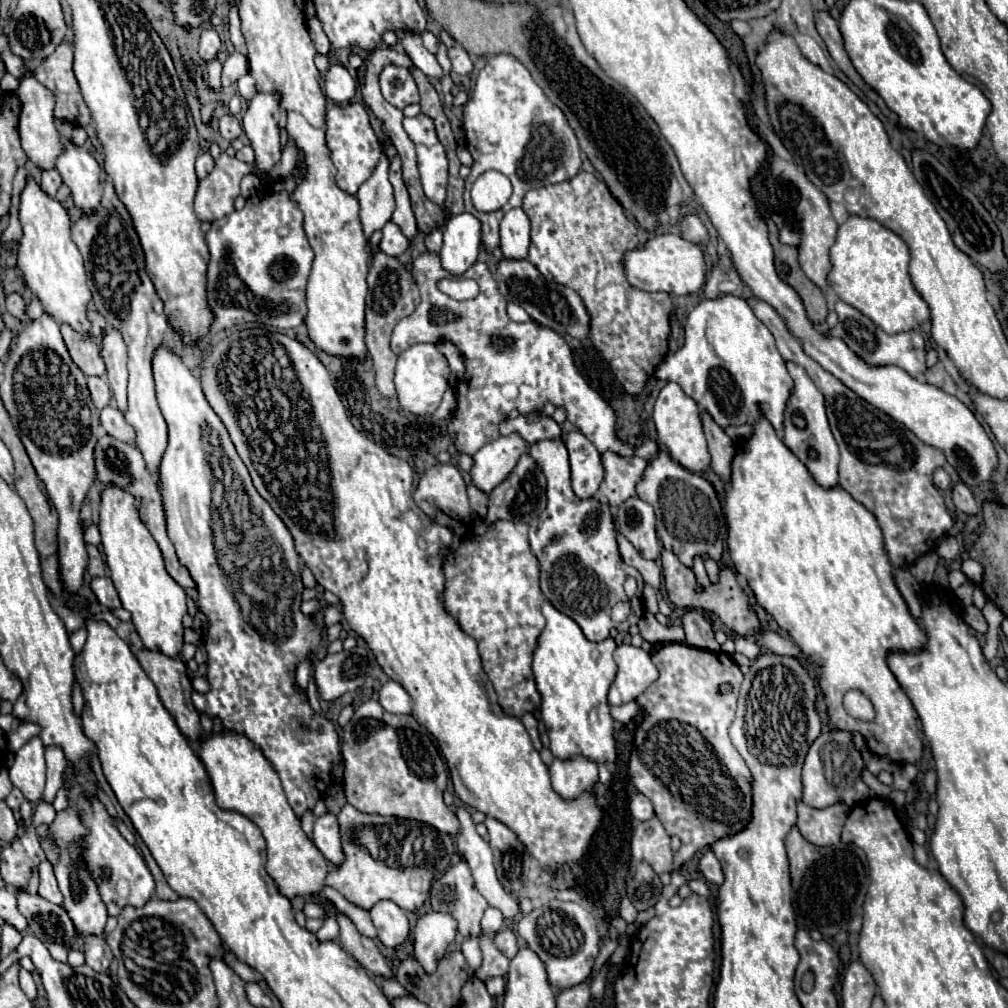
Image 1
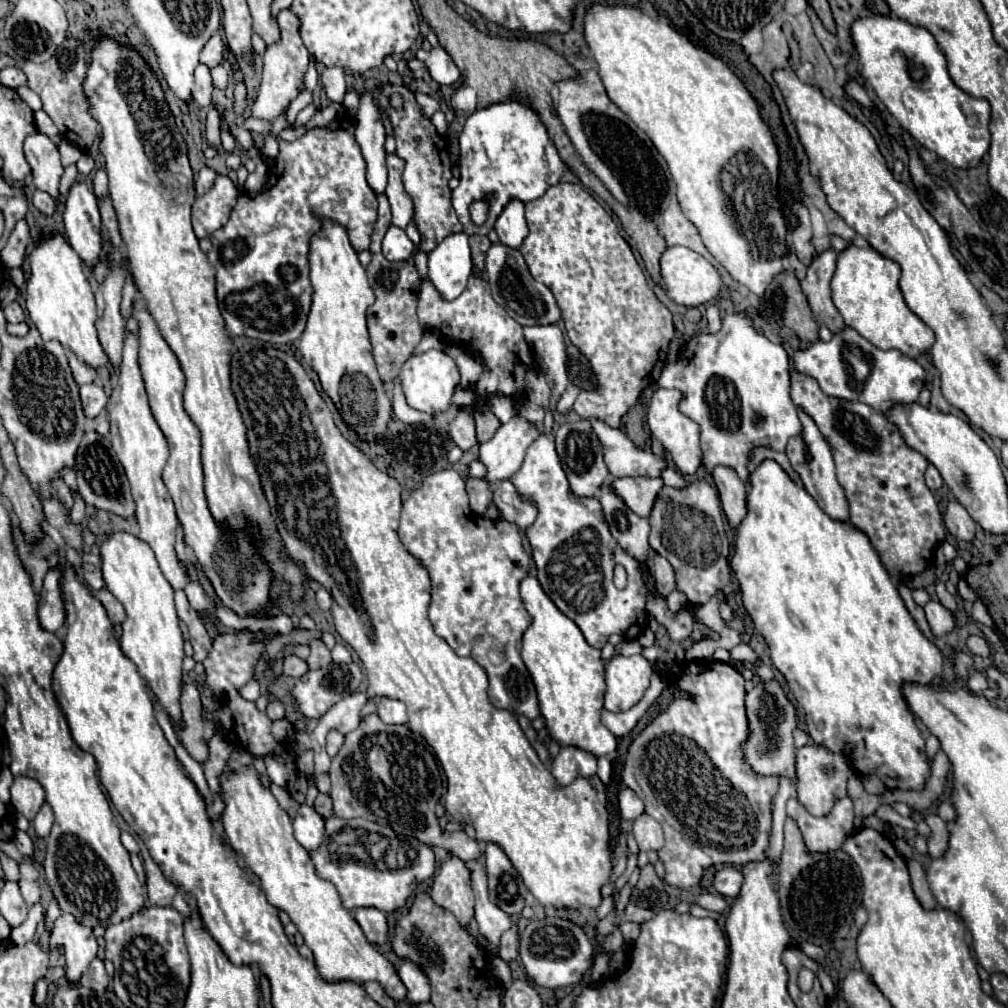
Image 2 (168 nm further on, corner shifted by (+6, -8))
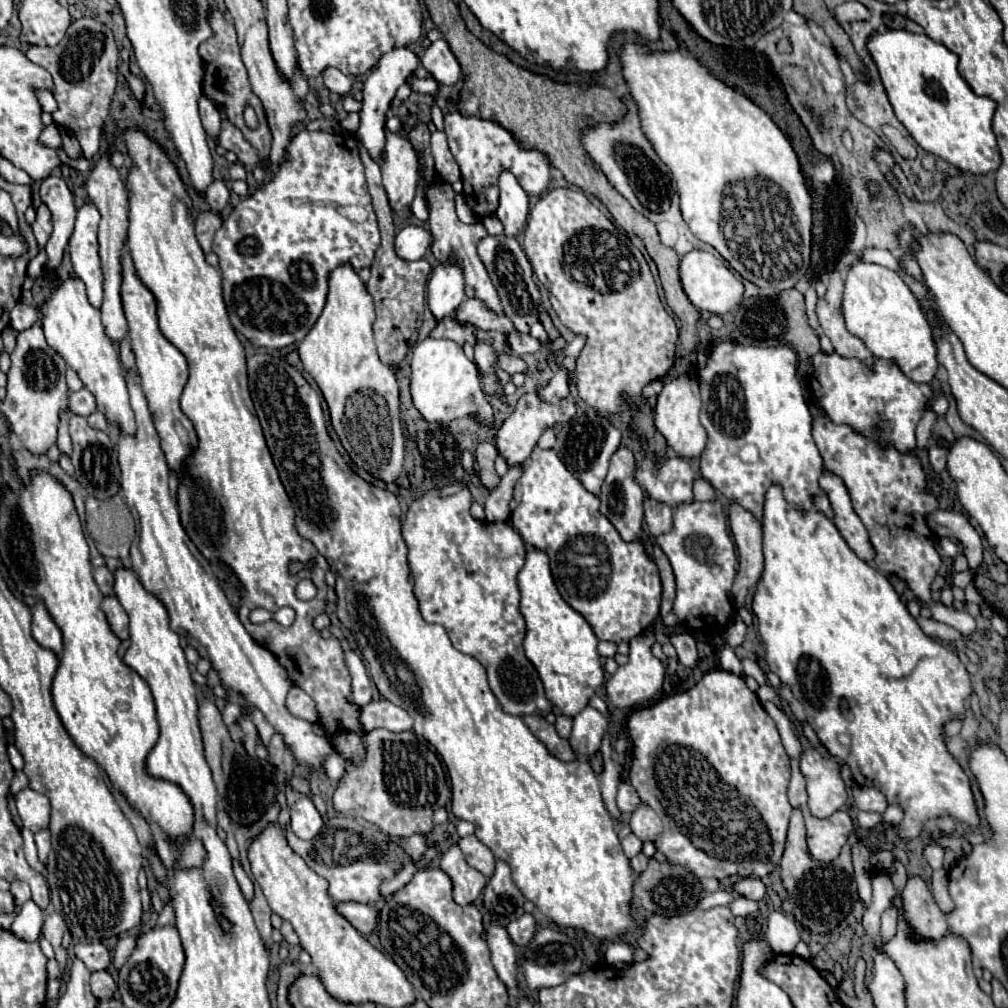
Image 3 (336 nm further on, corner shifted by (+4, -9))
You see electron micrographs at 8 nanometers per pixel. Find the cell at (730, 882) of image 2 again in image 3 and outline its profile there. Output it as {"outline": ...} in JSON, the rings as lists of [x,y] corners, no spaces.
{"outline":[[[746,877],[738,883],[734,883],[732,889],[734,889],[734,893],[738,893],[746,899],[754,899],[754,901],[760,901],[766,893],[766,885],[758,877]]]}

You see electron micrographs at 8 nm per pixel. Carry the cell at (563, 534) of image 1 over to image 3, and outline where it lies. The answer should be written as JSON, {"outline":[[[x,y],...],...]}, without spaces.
{"outline":[[[536,447],[522,463],[522,477],[516,483],[514,499],[518,507],[512,511],[512,525],[526,543],[544,551],[550,557],[550,569],[562,599],[578,611],[592,627],[600,641],[630,641],[640,635],[660,611],[660,577],[658,567],[648,559],[640,541],[626,543],[620,539],[614,525],[598,511],[598,497],[588,493],[582,483],[564,467],[554,449]]]}

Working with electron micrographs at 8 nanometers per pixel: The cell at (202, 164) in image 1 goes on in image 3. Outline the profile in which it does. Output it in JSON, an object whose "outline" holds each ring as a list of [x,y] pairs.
{"outline":[[[214,179],[208,189],[206,189],[206,201],[208,205],[214,209],[214,211],[224,211],[226,205],[228,205],[228,199],[230,199],[230,193],[224,185],[222,179]]]}

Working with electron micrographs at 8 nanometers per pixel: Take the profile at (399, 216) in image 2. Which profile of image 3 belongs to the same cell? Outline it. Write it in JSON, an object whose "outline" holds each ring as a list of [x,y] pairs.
{"outline":[[[386,131],[386,147],[380,159],[382,185],[388,193],[390,207],[402,219],[412,217],[410,203],[416,195],[418,183],[418,159],[412,145],[406,139],[406,131]]]}

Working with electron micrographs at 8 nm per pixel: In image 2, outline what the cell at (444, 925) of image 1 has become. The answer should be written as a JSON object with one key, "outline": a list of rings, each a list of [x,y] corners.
{"outline":[[[402,962],[402,966],[398,968],[398,976],[402,978],[404,986],[408,988],[408,996],[406,996],[408,1006],[430,1002],[430,984],[428,984],[428,978],[422,974],[422,970],[416,964]]]}

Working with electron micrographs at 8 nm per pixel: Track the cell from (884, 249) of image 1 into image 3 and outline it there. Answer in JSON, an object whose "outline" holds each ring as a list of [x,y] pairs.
{"outline":[[[864,261],[852,265],[844,283],[842,311],[848,331],[860,337],[874,357],[894,359],[904,375],[916,383],[932,381],[938,369],[932,329],[918,299],[896,271]]]}

